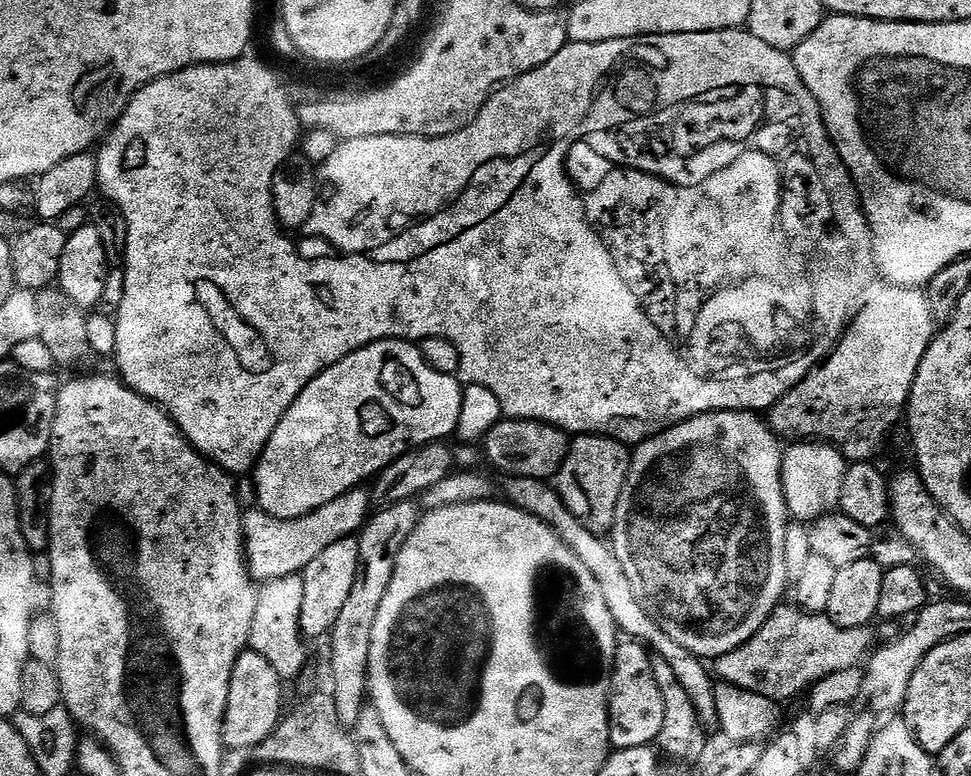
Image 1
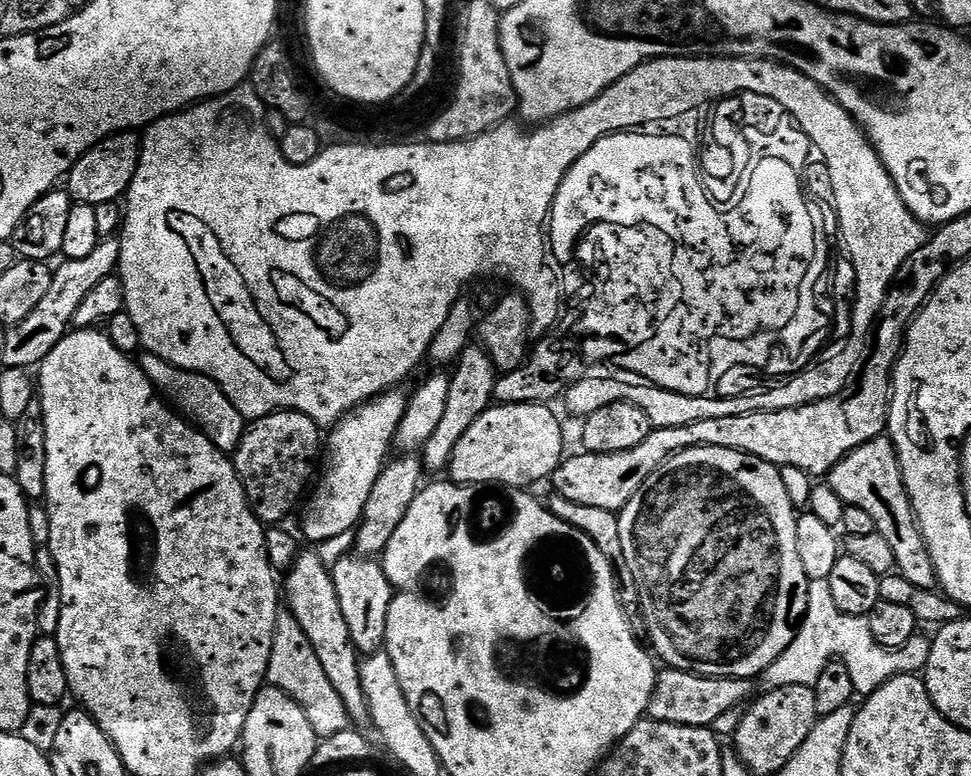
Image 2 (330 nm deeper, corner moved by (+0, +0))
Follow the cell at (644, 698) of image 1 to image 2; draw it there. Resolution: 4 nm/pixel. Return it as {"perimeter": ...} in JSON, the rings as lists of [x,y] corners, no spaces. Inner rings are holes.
{"perimeter":[[[665,667],[656,677],[647,715],[651,719],[671,724],[706,728],[722,714],[737,711],[741,707],[739,704],[747,705],[753,699],[752,686],[754,686],[752,680],[733,676],[696,676],[692,672]]]}

